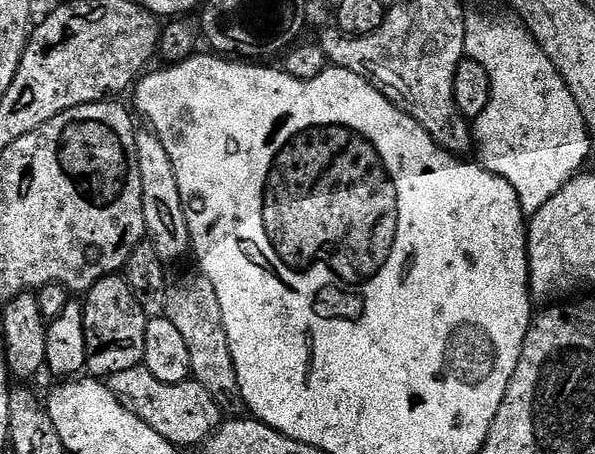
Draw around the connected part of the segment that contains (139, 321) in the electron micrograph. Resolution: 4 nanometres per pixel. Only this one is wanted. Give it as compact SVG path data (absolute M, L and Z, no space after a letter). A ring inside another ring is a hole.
M122 274L107 275L97 285L93 285L86 292L82 300L84 313L85 341L87 342L87 365L86 370L95 377L106 377L113 373L125 373L125 369L133 369L142 364L145 357L145 329L148 317L137 305L137 297L133 289L127 284Z

